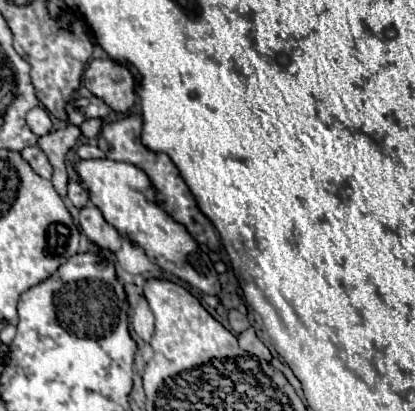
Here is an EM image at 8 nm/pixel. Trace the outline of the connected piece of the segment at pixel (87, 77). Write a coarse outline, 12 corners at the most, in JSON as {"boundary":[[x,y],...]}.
{"boundary":[[94,58],[84,82],[116,112],[136,100],[132,72],[112,58]]}

